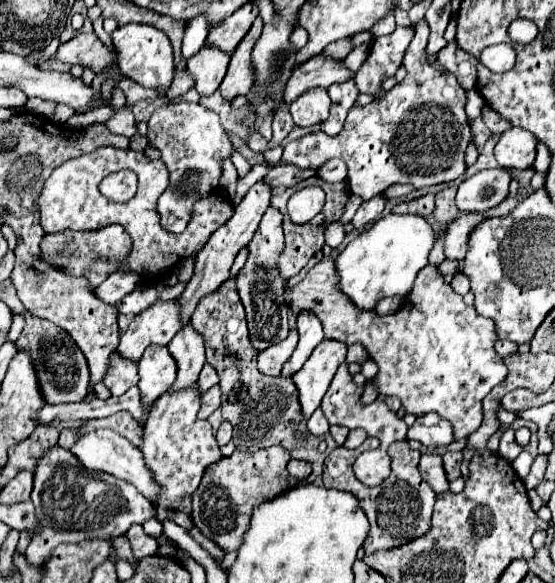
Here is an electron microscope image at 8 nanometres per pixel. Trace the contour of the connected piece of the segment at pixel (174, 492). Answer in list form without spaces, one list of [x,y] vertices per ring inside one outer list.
[[[192,386],[182,392],[166,392],[152,408],[146,428],[144,428],[144,442],[140,452],[144,454],[144,462],[152,472],[152,480],[160,486],[160,494],[154,504],[154,518],[160,522],[172,520],[184,530],[192,530],[192,494],[196,492],[204,470],[216,464],[222,454],[212,434],[212,426],[208,420],[198,418],[200,410],[200,392],[198,386]]]

